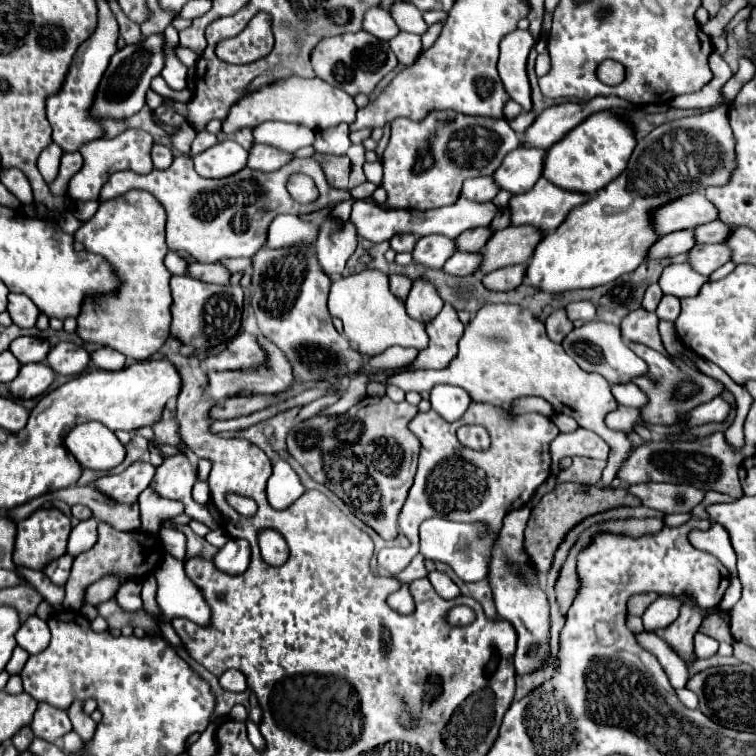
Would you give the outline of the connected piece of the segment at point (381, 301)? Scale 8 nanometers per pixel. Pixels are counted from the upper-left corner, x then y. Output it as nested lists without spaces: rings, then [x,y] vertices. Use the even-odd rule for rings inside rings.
[[[365,268],[359,274],[335,278],[329,294],[329,312],[343,320],[345,338],[365,356],[377,356],[391,346],[425,350],[429,344],[425,326],[407,316],[405,304],[389,292],[389,278],[379,270]]]

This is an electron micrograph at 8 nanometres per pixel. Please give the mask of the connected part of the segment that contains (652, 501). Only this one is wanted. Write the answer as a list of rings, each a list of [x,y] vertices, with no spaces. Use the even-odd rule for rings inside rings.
[[[645,482],[645,484],[633,484],[627,486],[627,490],[641,498],[643,506],[655,508],[663,514],[677,514],[677,512],[691,512],[693,506],[697,506],[703,500],[703,490],[697,490],[693,486],[677,486],[677,484],[657,484],[657,482]]]

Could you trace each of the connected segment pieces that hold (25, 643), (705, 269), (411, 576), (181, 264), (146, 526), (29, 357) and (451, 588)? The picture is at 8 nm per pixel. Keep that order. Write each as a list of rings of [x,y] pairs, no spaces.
[[[37,614],[35,616],[29,616],[21,628],[17,630],[15,634],[17,638],[17,644],[27,650],[29,654],[37,654],[41,652],[47,644],[49,644],[49,626],[45,620],[41,620]]]
[[[695,244],[687,252],[687,264],[703,276],[711,276],[727,260],[729,260],[729,248],[717,244]]]
[[[417,554],[415,558],[413,558],[413,562],[403,570],[403,572],[399,572],[397,574],[397,578],[401,580],[401,584],[403,586],[407,586],[409,582],[413,582],[413,580],[417,580],[417,578],[425,578],[425,564],[423,564],[423,556],[421,554]]]
[[[169,252],[165,256],[165,266],[167,266],[167,270],[171,274],[185,274],[187,272],[187,262],[179,254],[175,254],[175,252]]]
[[[145,488],[141,492],[139,506],[141,506],[141,530],[151,536],[159,536],[161,524],[183,512],[181,502],[169,502],[167,498],[153,494],[151,488]]]
[[[21,336],[11,342],[9,350],[21,364],[33,364],[33,362],[45,360],[45,356],[49,352],[49,342],[31,338],[31,336]]]
[[[435,570],[435,572],[431,572],[429,574],[429,582],[433,584],[433,588],[435,588],[435,592],[441,596],[441,598],[455,598],[455,596],[459,596],[461,592],[459,592],[459,588],[455,586],[455,582],[447,576],[447,574],[443,574],[443,572],[439,572],[439,570]]]

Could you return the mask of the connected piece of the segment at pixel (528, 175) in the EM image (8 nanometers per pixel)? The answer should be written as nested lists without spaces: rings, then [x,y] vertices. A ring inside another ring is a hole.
[[[523,148],[509,152],[503,164],[495,170],[493,180],[501,190],[511,194],[525,194],[533,188],[537,178],[541,178],[543,170],[543,154],[545,150]]]

